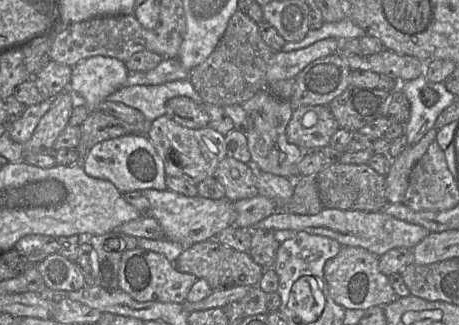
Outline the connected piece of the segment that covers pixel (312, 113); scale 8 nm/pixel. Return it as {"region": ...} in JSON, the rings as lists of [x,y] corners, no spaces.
{"region":[[[328,105],[294,108],[286,127],[286,139],[305,151],[329,145],[339,125]]]}

